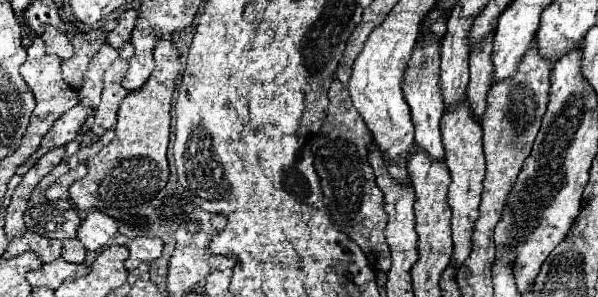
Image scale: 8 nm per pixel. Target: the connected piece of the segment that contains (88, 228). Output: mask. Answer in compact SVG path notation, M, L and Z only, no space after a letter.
M90 211L78 229L78 239L88 251L98 251L118 233L118 223L100 211Z

